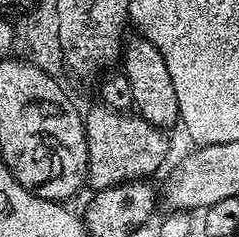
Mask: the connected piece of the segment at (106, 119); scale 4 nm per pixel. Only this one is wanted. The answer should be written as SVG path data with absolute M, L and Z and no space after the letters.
M95 105L90 108L91 112L86 112L85 115L85 126L87 128L87 177L86 182L88 184L92 183L92 188L95 191L101 191L107 187L121 186L122 183L130 183L132 180L142 180L144 177L151 177L155 170L162 165L167 159L167 135L168 132L162 127L154 127L149 125L149 121L145 121L138 113L124 113L122 111L114 111L109 106L106 105Z

